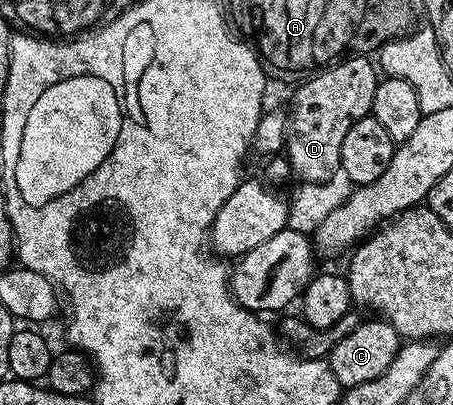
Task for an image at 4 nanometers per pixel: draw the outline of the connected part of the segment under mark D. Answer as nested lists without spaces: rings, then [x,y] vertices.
[[[366,56],[347,57],[303,81],[306,83],[294,94],[294,107],[289,107],[288,110],[288,137],[284,147],[290,160],[291,170],[298,178],[300,176],[299,179],[303,183],[324,182],[333,176],[338,167],[341,167],[344,136],[348,136],[348,128],[352,128],[356,120],[370,114],[372,96],[376,92],[379,81],[380,74],[375,63]]]

